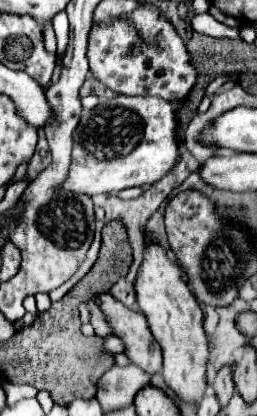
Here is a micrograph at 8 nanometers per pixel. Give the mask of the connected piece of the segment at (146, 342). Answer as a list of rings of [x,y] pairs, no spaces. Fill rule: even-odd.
[[[100,292],[96,300],[100,302],[100,310],[104,312],[114,336],[124,342],[124,354],[130,358],[130,362],[150,374],[160,372],[162,350],[148,328],[146,316],[142,312],[128,310],[110,292]]]

